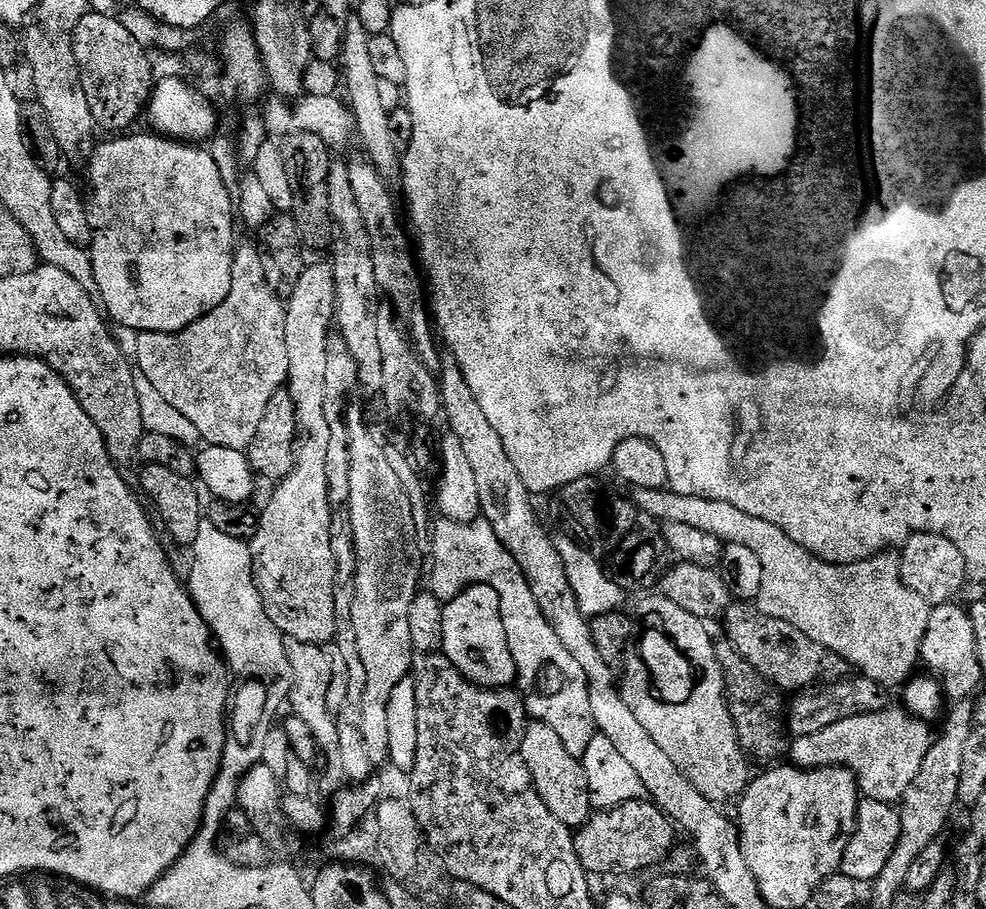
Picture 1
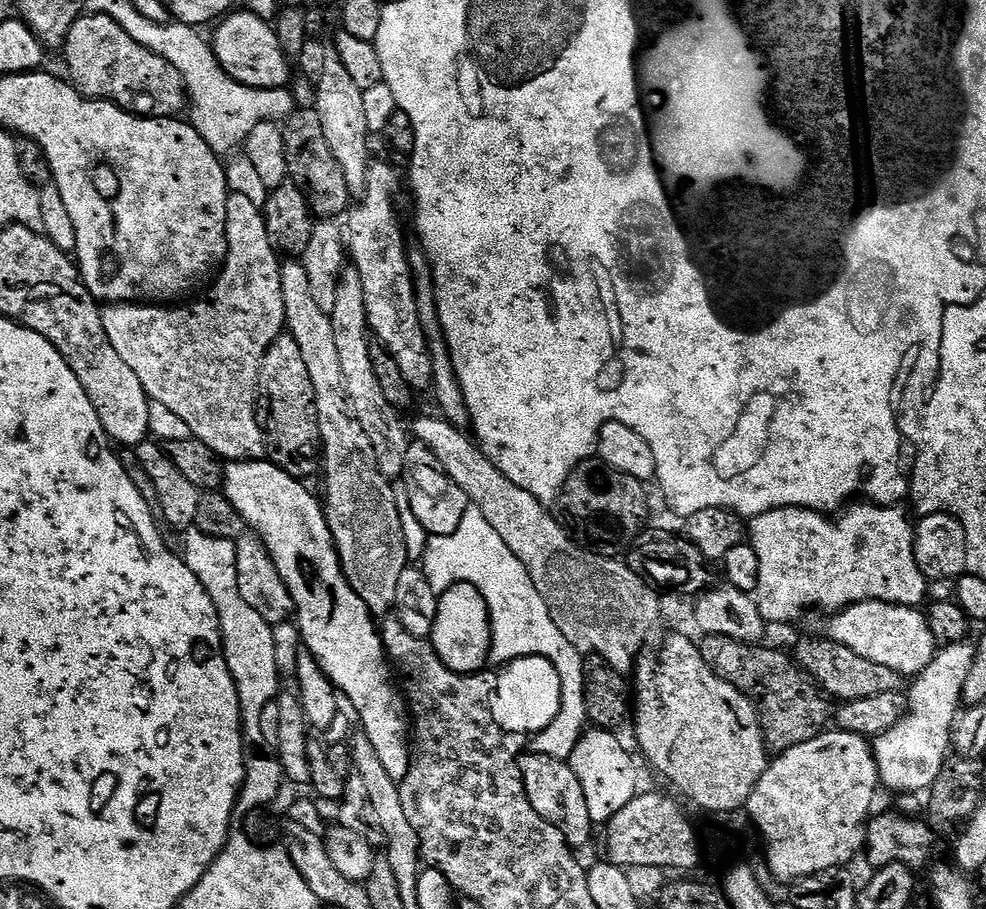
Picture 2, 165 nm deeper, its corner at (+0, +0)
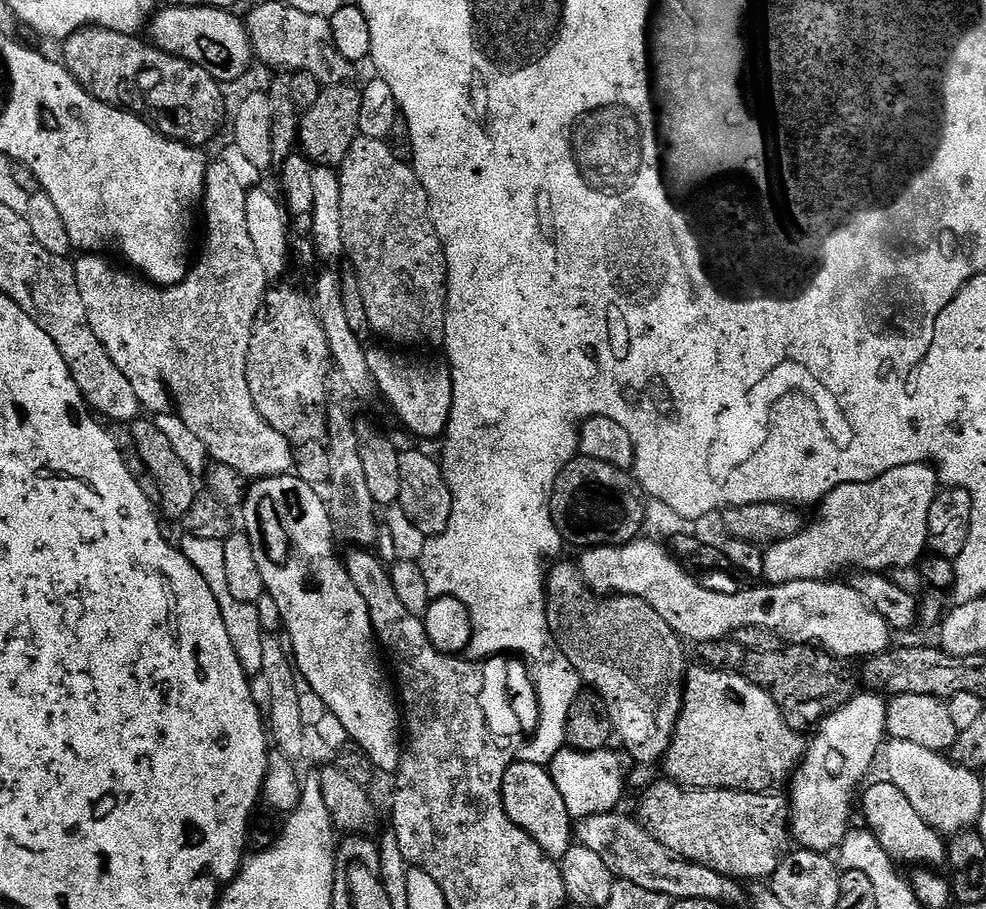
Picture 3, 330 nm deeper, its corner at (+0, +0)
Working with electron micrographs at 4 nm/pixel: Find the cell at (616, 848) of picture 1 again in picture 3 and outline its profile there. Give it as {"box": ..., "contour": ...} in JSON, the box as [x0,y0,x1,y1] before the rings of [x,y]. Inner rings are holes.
{"box":[638,778,790,882],"contour":[[[660,778],[644,792],[640,800],[638,822],[666,850],[674,850],[682,858],[706,866],[737,882],[771,878],[790,851],[790,804],[772,792],[741,792],[739,788],[681,788],[667,778]]]}

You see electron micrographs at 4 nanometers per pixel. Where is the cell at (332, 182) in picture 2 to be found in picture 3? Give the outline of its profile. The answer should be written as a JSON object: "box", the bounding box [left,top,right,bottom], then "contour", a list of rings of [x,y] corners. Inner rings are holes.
{"box":[298,84,361,169],"contour":[[[352,84],[327,85],[321,89],[314,106],[300,116],[298,148],[313,165],[339,169],[360,135],[361,91]]]}

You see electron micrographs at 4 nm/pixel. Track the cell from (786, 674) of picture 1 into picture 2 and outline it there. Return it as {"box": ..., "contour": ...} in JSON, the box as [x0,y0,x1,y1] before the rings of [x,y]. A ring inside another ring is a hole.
{"box":[794,638,906,702],"contour":[[[827,638],[798,641],[794,659],[808,673],[808,677],[816,681],[821,689],[836,702],[865,700],[874,698],[874,694],[899,692],[906,684],[905,677],[899,672],[890,670],[890,666],[878,666],[878,662],[870,662],[870,658],[862,658],[862,654],[854,654],[850,646],[835,644]]]}

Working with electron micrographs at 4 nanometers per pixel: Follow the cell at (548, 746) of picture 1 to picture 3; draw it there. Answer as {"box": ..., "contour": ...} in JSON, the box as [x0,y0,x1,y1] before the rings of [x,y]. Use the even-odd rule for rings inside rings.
{"box":[502,759,574,862],"contour":[[[517,759],[516,763],[506,770],[506,778],[502,782],[502,802],[506,814],[542,850],[559,862],[562,857],[574,847],[574,821],[566,810],[566,801],[562,794],[558,794],[558,786],[554,786],[551,771],[543,764],[531,764],[525,760]]]}

